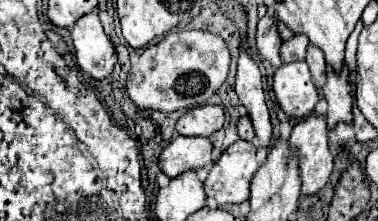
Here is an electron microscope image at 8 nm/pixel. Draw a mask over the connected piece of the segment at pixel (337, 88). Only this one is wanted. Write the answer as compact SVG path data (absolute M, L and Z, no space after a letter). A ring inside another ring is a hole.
M343 66L341 76L333 72L333 68L327 68L327 84L323 86L323 96L329 104L327 108L327 122L333 126L337 122L351 122L351 84L347 80L349 72Z

